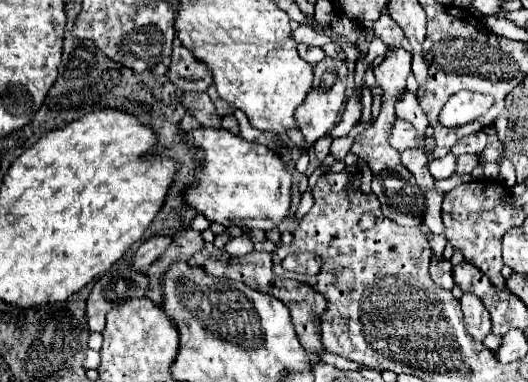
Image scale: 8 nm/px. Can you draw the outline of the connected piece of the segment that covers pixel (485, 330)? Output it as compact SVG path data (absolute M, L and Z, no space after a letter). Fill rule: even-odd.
M464 293L462 299L460 299L460 307L462 307L462 313L464 313L466 331L474 339L484 341L484 337L492 331L492 327L490 327L490 315L488 315L486 307L482 305L482 301L472 293Z

